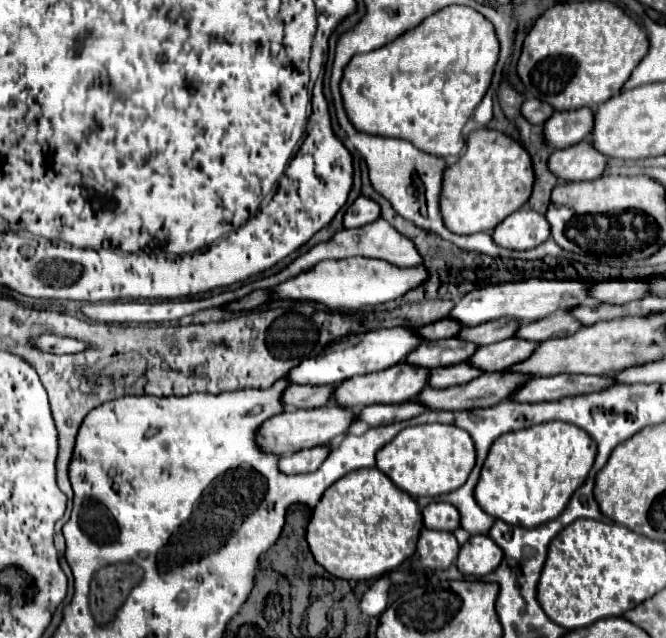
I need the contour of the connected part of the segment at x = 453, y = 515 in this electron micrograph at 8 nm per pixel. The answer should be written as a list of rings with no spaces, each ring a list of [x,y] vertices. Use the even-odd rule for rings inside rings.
[[[432,502],[422,510],[422,522],[430,530],[456,530],[460,526],[458,510],[446,502]]]

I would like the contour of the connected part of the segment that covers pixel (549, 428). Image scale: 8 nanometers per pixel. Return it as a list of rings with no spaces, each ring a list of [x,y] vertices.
[[[544,422],[504,434],[490,446],[480,480],[474,488],[474,498],[492,518],[524,528],[540,526],[562,514],[568,498],[584,484],[594,456],[596,444],[592,438],[578,426],[564,422]]]

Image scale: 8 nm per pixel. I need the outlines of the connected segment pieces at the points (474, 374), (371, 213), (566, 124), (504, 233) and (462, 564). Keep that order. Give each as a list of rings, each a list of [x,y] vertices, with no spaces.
[[[462,362],[462,364],[454,364],[454,366],[430,370],[428,386],[432,386],[432,388],[460,386],[460,384],[464,384],[464,382],[470,382],[472,378],[478,378],[478,376],[480,376],[480,370],[476,370],[474,366]]]
[[[356,198],[354,204],[344,212],[344,228],[354,229],[368,224],[368,222],[374,222],[378,218],[378,204],[370,198]]]
[[[570,110],[570,112],[554,112],[544,124],[542,124],[542,136],[546,146],[550,148],[568,148],[572,144],[578,144],[580,140],[588,138],[588,130],[592,130],[592,110]]]
[[[522,208],[510,214],[492,230],[492,240],[508,250],[530,250],[540,246],[550,236],[548,222],[542,214]]]
[[[472,536],[456,558],[456,568],[466,576],[486,576],[502,562],[502,550],[488,536]]]

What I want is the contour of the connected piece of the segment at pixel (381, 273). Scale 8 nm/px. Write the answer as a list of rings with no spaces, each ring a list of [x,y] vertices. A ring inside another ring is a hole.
[[[346,258],[346,260],[322,260],[314,268],[280,282],[270,288],[272,300],[314,300],[332,310],[358,310],[360,306],[384,304],[392,298],[404,296],[408,290],[416,288],[428,280],[424,266],[398,268],[376,258]]]

